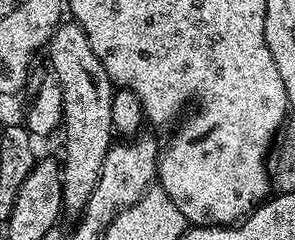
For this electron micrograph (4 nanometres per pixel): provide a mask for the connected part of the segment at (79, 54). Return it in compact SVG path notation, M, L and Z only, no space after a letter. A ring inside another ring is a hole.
M72 19L62 20L54 29L47 46L48 53L49 61L53 64L52 76L59 79L59 87L63 91L65 157L61 167L61 207L68 216L70 213L70 218L76 219L87 207L91 191L95 191L95 183L99 183L103 159L107 159L107 151L115 144L111 123L111 99L115 86L103 63L99 63L99 55L91 51L87 31L83 31L83 27Z

